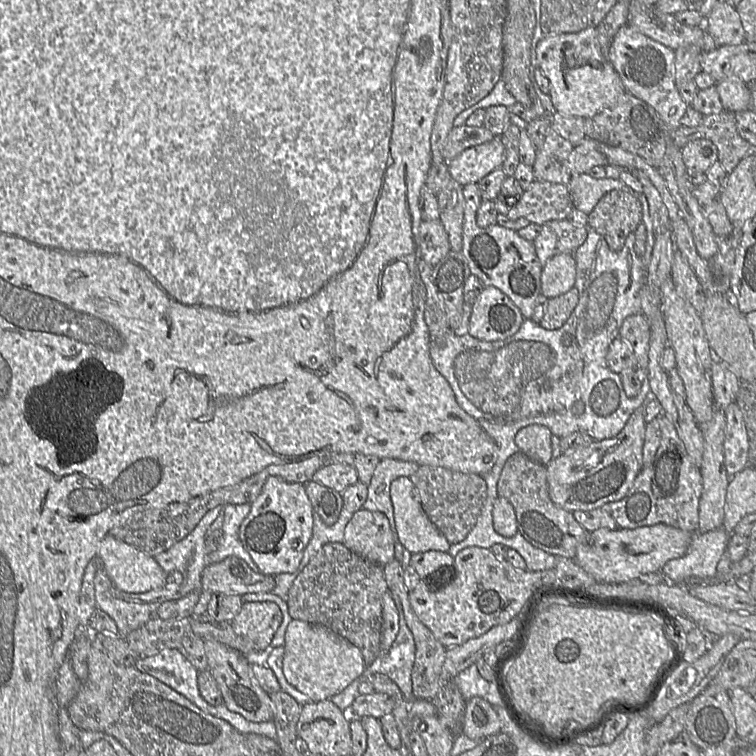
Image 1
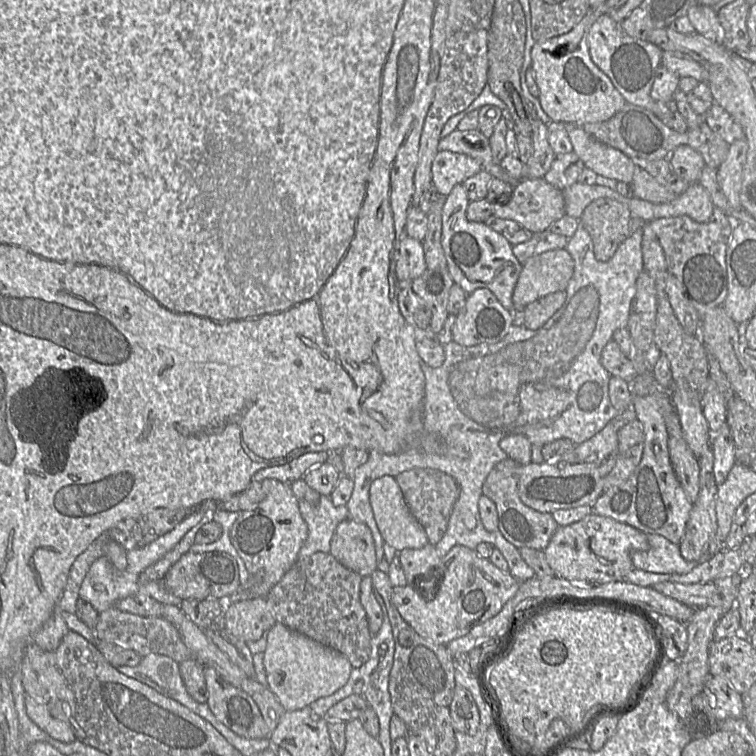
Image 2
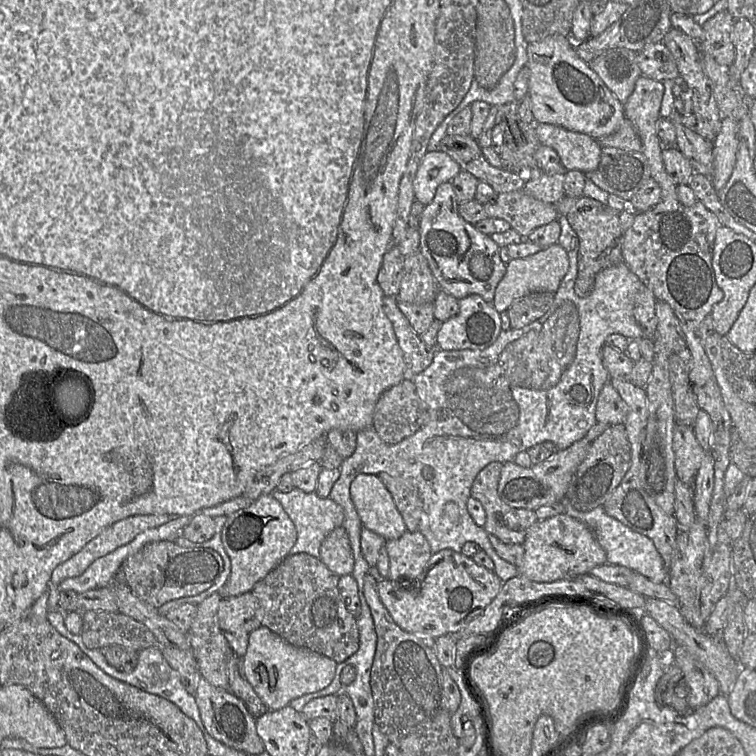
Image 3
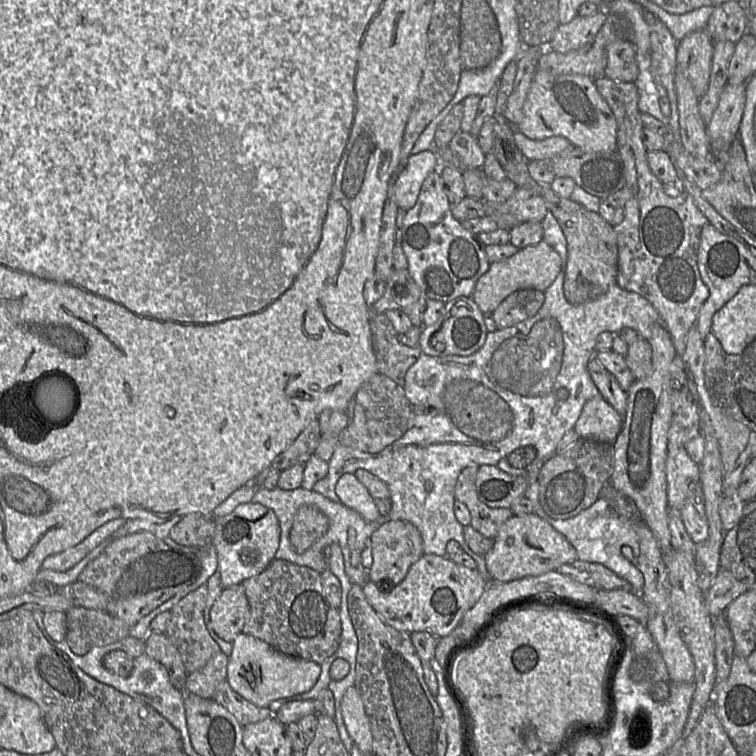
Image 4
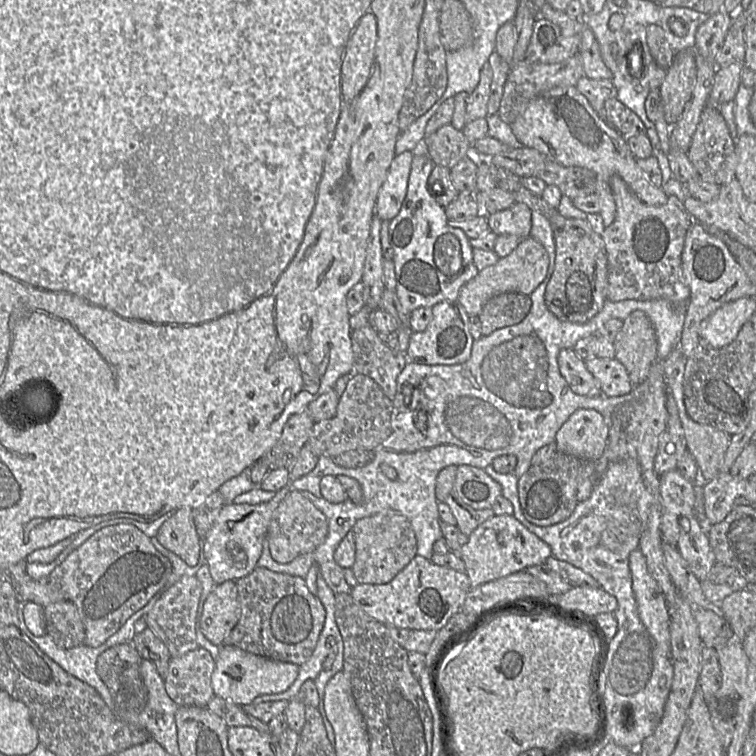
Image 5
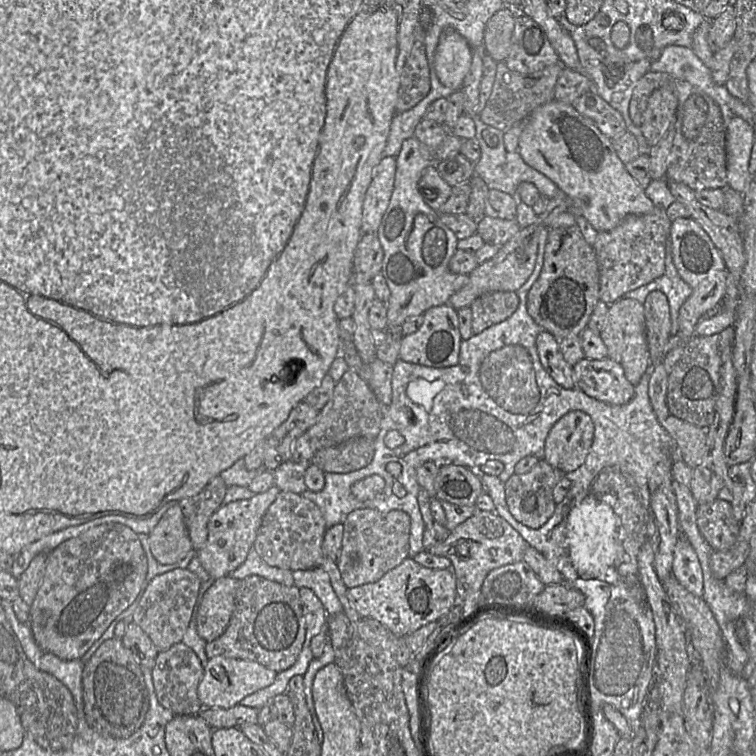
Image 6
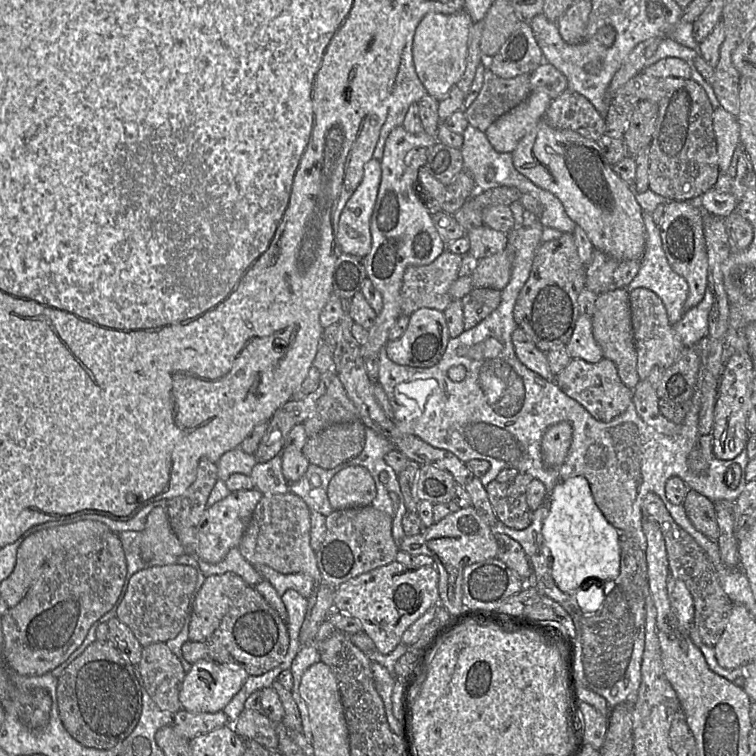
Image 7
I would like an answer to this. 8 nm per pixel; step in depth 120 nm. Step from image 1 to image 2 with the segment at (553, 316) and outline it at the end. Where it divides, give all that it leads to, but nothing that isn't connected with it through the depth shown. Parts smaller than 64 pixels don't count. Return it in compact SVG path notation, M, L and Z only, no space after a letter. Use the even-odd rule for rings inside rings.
M557 291L529 303L522 309L523 325L530 330L540 329L563 306L565 300L566 292Z

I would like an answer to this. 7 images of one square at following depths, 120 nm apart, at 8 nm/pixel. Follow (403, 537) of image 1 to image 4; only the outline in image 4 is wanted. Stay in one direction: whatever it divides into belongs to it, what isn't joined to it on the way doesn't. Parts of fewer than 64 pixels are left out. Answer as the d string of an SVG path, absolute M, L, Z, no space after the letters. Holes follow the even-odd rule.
M353 473L343 474L336 483L335 492L339 497L341 503L357 513L359 513L366 521L383 523L388 520L383 518L377 508L374 499L369 494L367 488L355 477Z

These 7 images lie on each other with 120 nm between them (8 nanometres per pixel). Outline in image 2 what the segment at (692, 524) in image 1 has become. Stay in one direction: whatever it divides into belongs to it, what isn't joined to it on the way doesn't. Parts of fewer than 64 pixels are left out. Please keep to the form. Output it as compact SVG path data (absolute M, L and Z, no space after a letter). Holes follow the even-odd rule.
M652 395L634 396L632 405L645 434L641 461L623 484L602 493L592 505L593 514L630 525L646 534L660 535L679 545L694 503L688 500L675 474L669 453L667 427L656 399Z

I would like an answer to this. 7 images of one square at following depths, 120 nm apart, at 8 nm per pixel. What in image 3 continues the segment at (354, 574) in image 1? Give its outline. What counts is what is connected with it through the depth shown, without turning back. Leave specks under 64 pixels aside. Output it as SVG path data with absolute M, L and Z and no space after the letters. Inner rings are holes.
M306 553L290 554L251 591L263 608L262 626L295 647L344 662L358 651L360 635L357 619L347 610L339 593L339 578L320 558Z

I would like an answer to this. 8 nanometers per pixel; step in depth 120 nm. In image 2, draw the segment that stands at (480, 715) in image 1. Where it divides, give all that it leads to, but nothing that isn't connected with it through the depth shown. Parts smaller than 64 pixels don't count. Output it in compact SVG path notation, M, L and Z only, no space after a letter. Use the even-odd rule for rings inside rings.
M460 685L454 689L450 717L455 731L474 735L480 725L480 712L472 694Z

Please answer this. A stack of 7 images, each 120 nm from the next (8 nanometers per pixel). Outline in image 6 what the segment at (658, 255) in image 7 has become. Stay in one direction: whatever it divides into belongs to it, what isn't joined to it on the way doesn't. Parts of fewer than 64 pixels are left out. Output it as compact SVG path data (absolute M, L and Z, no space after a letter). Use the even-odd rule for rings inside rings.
M670 247L665 258L665 272L662 276L652 282L643 285L635 290L627 292L622 298L631 298L643 304L647 295L652 291L664 294L669 303L671 328L670 335L674 336L679 332L678 316L681 306L690 297L691 287L681 279L672 261Z

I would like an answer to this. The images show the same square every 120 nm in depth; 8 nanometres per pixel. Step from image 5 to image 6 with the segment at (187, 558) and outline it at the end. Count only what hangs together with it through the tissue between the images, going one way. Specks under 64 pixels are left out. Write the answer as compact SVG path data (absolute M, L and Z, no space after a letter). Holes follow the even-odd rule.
M178 504L171 505L148 535L150 551L160 564L173 564L193 550L183 512Z

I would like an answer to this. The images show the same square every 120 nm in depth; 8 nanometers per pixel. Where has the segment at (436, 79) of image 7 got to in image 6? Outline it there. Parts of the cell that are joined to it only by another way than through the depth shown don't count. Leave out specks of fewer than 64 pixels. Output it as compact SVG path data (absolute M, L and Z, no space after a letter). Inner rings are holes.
M452 28L444 29L439 37L432 61L431 72L439 82L459 90L470 73L472 49L467 40Z

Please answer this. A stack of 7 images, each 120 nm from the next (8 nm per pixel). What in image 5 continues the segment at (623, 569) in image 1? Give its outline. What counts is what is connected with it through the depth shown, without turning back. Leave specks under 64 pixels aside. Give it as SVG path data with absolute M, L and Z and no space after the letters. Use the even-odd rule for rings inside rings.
M513 515L493 516L480 524L457 553L465 563L471 589L504 578L531 566L543 565L552 556L551 548L530 532Z

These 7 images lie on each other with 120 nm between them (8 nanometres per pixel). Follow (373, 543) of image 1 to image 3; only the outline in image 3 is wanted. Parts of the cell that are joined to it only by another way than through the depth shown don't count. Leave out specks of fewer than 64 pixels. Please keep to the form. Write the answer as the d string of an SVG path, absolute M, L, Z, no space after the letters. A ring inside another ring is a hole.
M341 526L334 529L320 547L320 560L338 576L351 575L355 560L346 529Z

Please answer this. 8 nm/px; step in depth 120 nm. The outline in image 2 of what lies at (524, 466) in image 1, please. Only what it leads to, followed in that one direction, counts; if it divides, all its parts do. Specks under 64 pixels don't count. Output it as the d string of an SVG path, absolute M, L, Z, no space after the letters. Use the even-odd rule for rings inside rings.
M506 458L498 462L490 471L482 486L482 495L494 502L498 514L497 531L516 547L527 547L543 551L549 544L559 525L551 513L538 512L526 506L518 495L521 464Z

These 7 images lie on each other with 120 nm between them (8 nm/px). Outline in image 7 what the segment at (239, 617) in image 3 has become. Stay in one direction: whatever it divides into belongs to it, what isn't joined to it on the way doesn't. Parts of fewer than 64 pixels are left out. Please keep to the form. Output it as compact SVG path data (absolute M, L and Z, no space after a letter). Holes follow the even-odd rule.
M232 572L207 576L195 598L189 640L208 639L247 586L242 577Z

